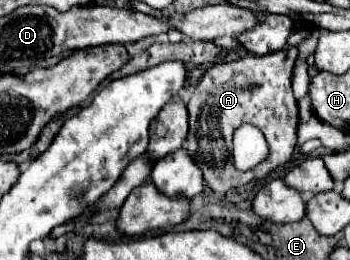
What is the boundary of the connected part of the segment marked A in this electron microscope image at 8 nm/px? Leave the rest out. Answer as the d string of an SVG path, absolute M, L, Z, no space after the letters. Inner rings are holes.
M287 46L267 56L245 56L235 62L217 62L203 74L187 104L187 152L195 158L195 162L199 162L203 178L213 192L225 194L247 182L263 180L277 166L291 160L297 146L299 122L298 104L292 92L293 67L297 56L297 47ZM245 122L257 126L265 134L269 156L259 162L259 166L241 172L235 170L231 162L231 142L233 132Z

